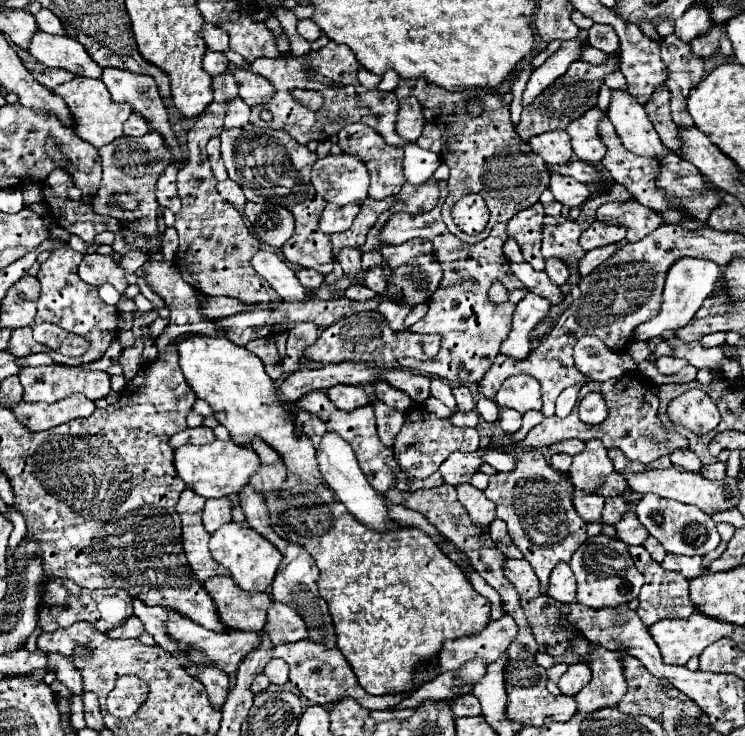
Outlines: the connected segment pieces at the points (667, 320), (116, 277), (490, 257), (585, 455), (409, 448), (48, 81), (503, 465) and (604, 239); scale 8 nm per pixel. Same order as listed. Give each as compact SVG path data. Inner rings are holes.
M680 258L666 276L666 288L664 288L664 302L662 302L662 310L656 318L652 318L646 324L640 324L634 334L636 340L650 340L656 334L662 334L662 330L678 330L688 326L688 322L692 320L692 316L698 312L698 308L702 306L702 302L712 294L712 290L716 288L716 282L720 278L720 268L714 262L708 260L694 260L694 258Z
M86 254L78 268L78 276L96 288L102 284L112 284L120 294L124 294L128 286L124 270L110 256L102 254Z
M440 182L440 200L434 210L426 214L392 214L390 222L382 228L380 238L384 244L402 244L408 238L424 238L434 244L434 254L438 256L438 262L442 266L444 278L428 302L426 316L410 326L412 332L418 334L440 334L442 346L434 360L418 362L418 360L400 360L398 364L402 368L410 368L420 374L438 376L444 380L450 380L454 384L478 384L488 368L492 366L492 360L496 354L500 354L500 344L504 342L504 336L508 336L512 328L512 314L516 304L528 294L524 284L512 276L510 262L502 254L502 244L506 240L506 226L496 226L490 236L478 244L466 244L458 240L454 234L448 232L446 224L440 218L440 208L444 204L446 182ZM500 282L508 290L508 300L504 304L492 304L488 300L488 288L490 284Z
M588 440L586 448L574 456L568 474L576 488L594 492L598 486L602 486L604 476L610 476L612 472L614 464L606 454L604 444L600 440Z
M418 406L404 414L404 426L396 436L392 450L398 466L408 478L424 480L426 476L434 474L452 452L456 450L474 452L478 450L478 442L480 442L480 436L474 428L458 428L450 422L450 418L438 418L436 414L426 412L426 408Z
M36 62L32 74L34 74L34 78L36 78L42 86L46 86L48 90L54 90L56 86L60 86L60 84L64 84L64 82L70 82L70 80L74 78L72 72L68 72L68 70L48 68L48 66L40 64L40 62Z
M488 452L486 458L484 458L490 466L494 466L498 472L510 472L516 468L516 456L512 454L504 454L504 452Z
M592 222L592 226L582 232L580 246L584 248L584 252L588 252L592 248L616 244L616 242L624 240L624 236L626 236L626 228L624 226L616 226L616 224L606 226L602 222Z

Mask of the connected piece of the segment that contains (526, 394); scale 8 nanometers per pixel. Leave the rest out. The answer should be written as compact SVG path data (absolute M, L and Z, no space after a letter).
M526 374L508 378L496 394L496 404L500 408L515 409L522 415L532 409L540 411L542 398L538 380Z

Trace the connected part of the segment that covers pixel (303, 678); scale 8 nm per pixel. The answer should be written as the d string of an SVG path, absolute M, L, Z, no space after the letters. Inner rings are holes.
M300 640L300 642L292 642L292 644L280 644L272 650L274 658L282 658L288 666L290 666L290 682L314 704L326 706L326 704L334 704L344 696L354 698L362 708L366 710L392 710L392 704L400 704L400 700L404 696L408 696L408 692L404 694L392 694L392 696L372 696L368 692L364 692L360 688L360 684L356 684L356 676L352 676L352 668L348 668L342 652L338 648L328 648L324 644L312 642L312 640Z

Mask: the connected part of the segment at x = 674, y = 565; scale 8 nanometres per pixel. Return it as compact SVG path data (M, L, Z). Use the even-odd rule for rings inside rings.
M666 554L666 558L662 560L662 568L674 570L688 580L700 576L704 570L700 556L676 556L676 554Z

